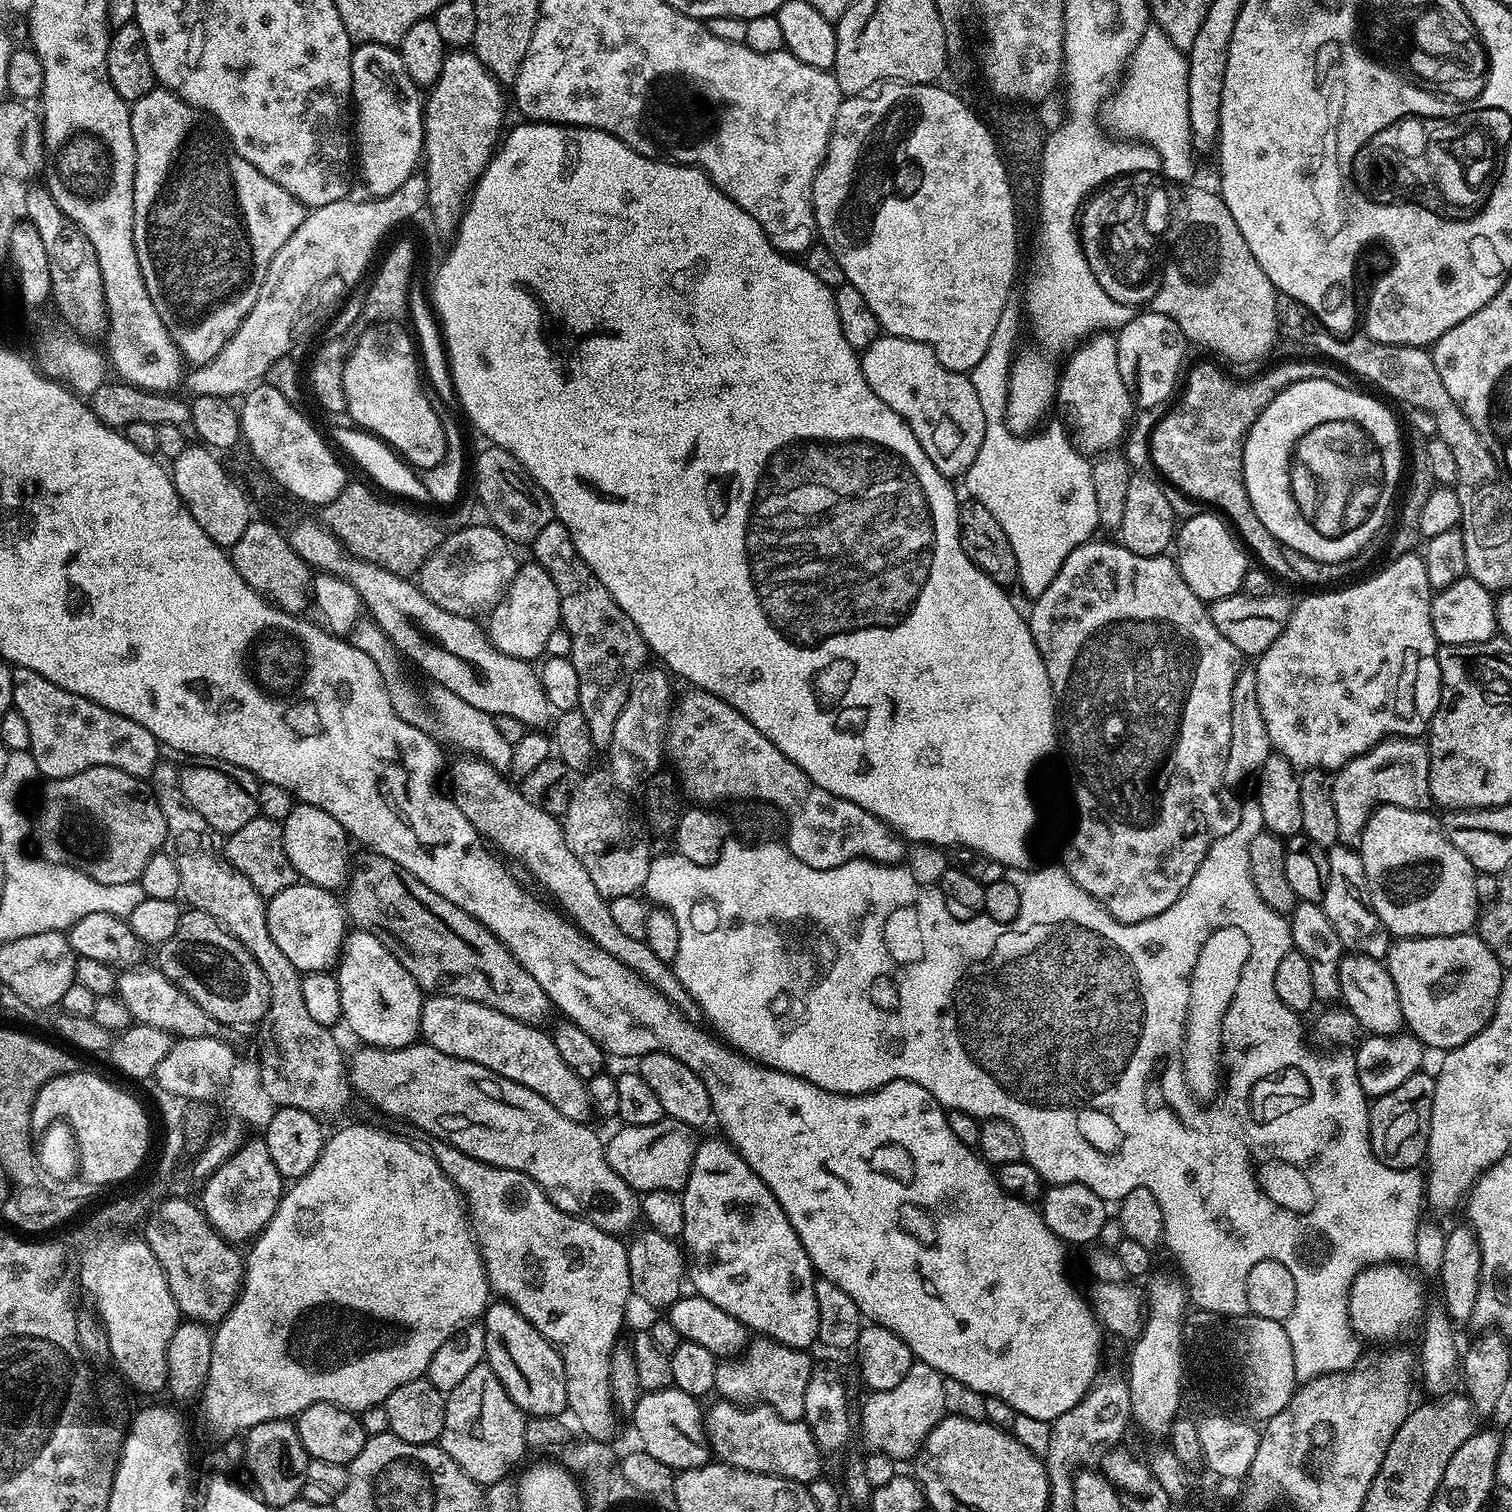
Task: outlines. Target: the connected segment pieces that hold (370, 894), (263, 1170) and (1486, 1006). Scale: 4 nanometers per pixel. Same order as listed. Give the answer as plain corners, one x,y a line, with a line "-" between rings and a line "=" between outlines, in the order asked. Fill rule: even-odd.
373,855
372,860
368,860
364,865
361,866
360,869
353,871
350,876
350,883
347,885
346,893
348,892
348,904
346,900
346,916
349,921
352,920
357,929
362,932
369,932
370,934
374,934
374,938
378,938
378,942
382,942
382,946
386,946
386,950
390,950
394,954
394,958
398,958
398,962
402,962
402,966
406,966
406,970
410,973
411,976
416,980
416,985
418,985
421,990
428,994
435,994
437,996
453,996
454,998
466,998
470,1002
478,1002
479,1004
485,1004
486,1006
490,1006
494,1010
498,1010
502,1014
506,1014
510,1018
514,1018
518,1022
522,1022
523,1024
534,1024
537,1026
547,1025
548,1015
553,1015
554,1009
552,1006
552,1000
546,994
546,990
542,990
542,986
538,986
538,982
534,982
534,978
530,978
530,974
525,970
521,964
514,959
512,956
509,960
506,960
506,954
509,952
508,950
502,950
503,942
490,942
490,950
486,952
472,952
468,946
464,946
462,942
456,942
456,938
444,928
444,926
440,926
426,910
422,910
408,894
406,894
406,890
400,886
400,882
396,880
396,876
394,876
394,872
392,872
392,862
390,862
390,858
386,858
385,856
=
249,1138
243,1146
214,1174
203,1181
204,1193
198,1197
198,1203
210,1226
222,1239
233,1246
251,1241
260,1235
260,1231
274,1218
280,1198
286,1191
286,1181
278,1174
270,1150
263,1138
=
1463,932
1457,936
1413,936
1400,938
1388,949
1386,967
1390,978
1394,978
1394,990
1398,990
1398,1002
1402,1006
1407,1031
1420,1039
1429,1049
1447,1050
1457,1048
1474,1034
1478,1034
1492,1021
1505,969
1494,958
1486,942
1479,934

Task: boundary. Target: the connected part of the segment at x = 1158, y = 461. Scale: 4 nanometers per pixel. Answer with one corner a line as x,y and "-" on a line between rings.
1320,358
1308,359
1281,359
1281,364
1266,369
1253,380
1235,380
1216,364
1189,367
1179,393
1180,405
1169,416
1161,415
1153,427
1150,437
1151,467
1156,467
1155,471
1167,483
1182,490
1190,499
1200,501
1201,505
1206,506
1209,500
1216,500
1212,508
1218,510
1221,504
1228,504
1228,508
1232,508
1231,516
1248,512
1250,504
1244,504
1244,438
1261,410
1294,382
1329,380
1343,388
1357,387
1357,377
1341,365

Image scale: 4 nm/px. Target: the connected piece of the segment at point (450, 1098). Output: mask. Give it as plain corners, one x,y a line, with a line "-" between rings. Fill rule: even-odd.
417,1042
405,1048
360,1046
347,1061
346,1073
351,1091
365,1096
378,1111
421,1128
436,1140
445,1140
450,1147
457,1148
460,1156
525,1172
561,1210
589,1220
604,1232
624,1234
636,1216
641,1215
641,1201
632,1187
614,1174
604,1153
606,1144
602,1136
600,1140
594,1129
587,1128
587,1123
566,1118
529,1088
494,1074
494,1070
486,1070
486,1066
442,1054
442,1050
434,1050
434,1046

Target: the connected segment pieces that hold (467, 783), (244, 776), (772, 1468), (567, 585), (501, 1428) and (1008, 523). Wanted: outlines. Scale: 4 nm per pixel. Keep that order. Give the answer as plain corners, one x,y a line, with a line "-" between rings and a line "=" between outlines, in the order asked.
464,754
461,760
452,764
450,795
458,810
466,814
466,818
481,837
487,838
493,845
496,843
514,859
521,860
532,871
533,876
552,891
561,906
572,915
571,921
593,945
618,958
622,966
634,970
634,974
641,976
655,992
662,993
684,1019
699,1021
702,1016
700,1007
696,1004
696,999
682,986
676,968
658,958
650,950
646,940
630,938
622,934
622,930
618,930
618,925
610,914
608,900
600,893
598,886
594,886
594,878
586,874
586,866
582,866
574,850
570,850
564,837
563,823
546,810
538,810
538,806
526,802
519,787
515,783
511,784
508,778
485,760
472,754
=
188,762
185,768
178,772
178,783
186,802
214,826
214,830
221,834
227,834
234,830
242,830
246,822
250,822
260,811
258,794
261,781
256,779
244,768
233,764
219,762
=
723,1398
706,1412
706,1433
711,1455
721,1464
756,1472
759,1476
780,1476
807,1485
821,1475
822,1455
808,1425
799,1420
783,1420
767,1404
745,1406
=
552,519
532,540
530,551
531,559
542,566
558,588
560,623
570,634
570,659
574,670
578,670
578,710
590,726
593,749
607,750
614,738
614,722
626,706
632,679
645,667
650,649
626,610
614,602
610,590
582,562
564,524
=
487,1362
474,1366
466,1379
447,1393
444,1402
444,1429
438,1441
441,1448
477,1485
487,1486
505,1478
523,1456
526,1414
511,1400
=
1012,298
1006,302
994,338
990,338
990,346
982,354
982,362
970,373
978,402
982,402
982,414
986,414
986,434
978,458
964,473
962,483
968,487
967,495
982,502
994,514
998,526
1006,530
1016,559
1018,588
1028,598
1035,598
1054,582
1058,570
1062,570
1062,562
1070,558
1070,550
1087,544
1097,535
1100,520
1091,481
1092,465
1076,447
1065,425
1048,422
1043,425
1041,436
1028,436
1017,434
1006,423
1005,369
1011,366
1013,339
1018,338
1015,302

